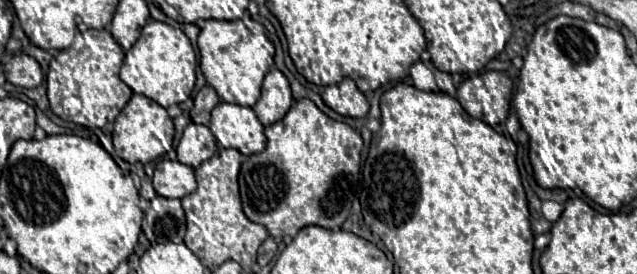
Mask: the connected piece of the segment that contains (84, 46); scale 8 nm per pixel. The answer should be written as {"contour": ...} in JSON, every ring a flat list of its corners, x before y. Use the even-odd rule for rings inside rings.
{"contour":[[86,29,78,33,74,43,50,61,45,76,52,113,84,127,104,127,112,123,132,97,132,89,118,77,122,59,122,47,106,29]]}

